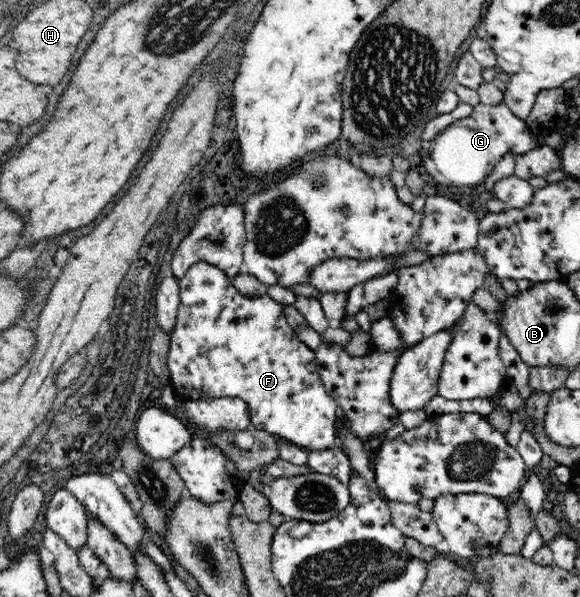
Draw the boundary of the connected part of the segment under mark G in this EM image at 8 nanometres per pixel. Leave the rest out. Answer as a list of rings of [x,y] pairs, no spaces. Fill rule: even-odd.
[[[503,102],[494,106],[480,103],[469,117],[457,120],[431,140],[431,148],[422,163],[437,183],[477,185],[486,180],[504,154],[509,152],[515,157],[540,146],[536,135]]]

